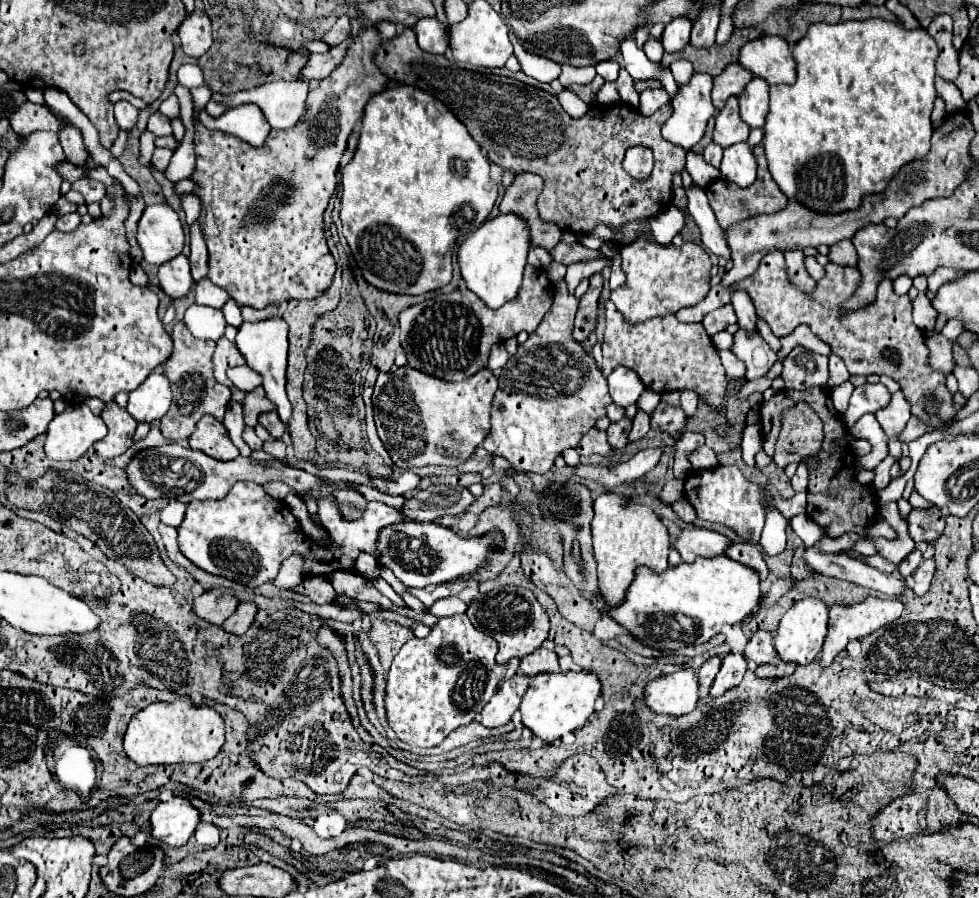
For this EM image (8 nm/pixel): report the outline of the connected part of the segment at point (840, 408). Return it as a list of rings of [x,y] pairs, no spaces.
[[[846,381],[841,385],[838,385],[830,392],[830,398],[834,405],[834,409],[838,411],[838,414],[842,416],[848,408],[849,399],[854,390],[854,386],[850,381]]]

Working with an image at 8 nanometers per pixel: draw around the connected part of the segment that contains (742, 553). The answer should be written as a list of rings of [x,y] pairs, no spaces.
[[[734,541],[734,545],[730,545],[730,549],[726,551],[726,555],[728,555],[730,559],[734,559],[734,561],[738,561],[738,563],[742,563],[742,565],[748,565],[750,569],[754,569],[754,571],[760,575],[762,581],[768,579],[770,571],[768,571],[768,567],[766,567],[760,551],[758,551],[754,545]]]

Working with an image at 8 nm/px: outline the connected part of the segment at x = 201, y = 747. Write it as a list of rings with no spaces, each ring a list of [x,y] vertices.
[[[178,699],[174,703],[156,701],[140,709],[128,723],[124,751],[138,765],[200,763],[212,759],[220,751],[224,733],[224,717],[210,705],[192,705],[188,699]]]

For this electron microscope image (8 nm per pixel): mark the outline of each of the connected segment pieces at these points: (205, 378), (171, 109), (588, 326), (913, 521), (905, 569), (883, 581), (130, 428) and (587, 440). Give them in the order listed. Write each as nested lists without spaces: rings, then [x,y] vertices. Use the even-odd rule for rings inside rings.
[[[184,323],[174,325],[172,339],[174,339],[174,351],[164,365],[164,373],[170,377],[174,397],[172,397],[172,407],[168,409],[166,417],[162,417],[160,429],[168,439],[184,439],[190,437],[196,421],[206,413],[222,421],[232,391],[214,379],[214,363],[212,363],[212,355],[216,349],[214,341],[194,339]]]
[[[170,95],[168,99],[164,99],[162,103],[160,103],[160,111],[168,117],[168,119],[172,119],[172,117],[176,117],[178,115],[178,97],[176,95]]]
[[[596,273],[590,277],[590,287],[580,299],[580,307],[576,311],[576,323],[574,323],[574,339],[584,341],[594,329],[596,329],[596,317],[598,317],[598,299],[602,291],[602,273]]]
[[[934,505],[928,509],[912,509],[908,515],[908,531],[916,543],[934,543],[944,531],[942,511]]]
[[[914,549],[914,551],[898,565],[900,575],[902,575],[902,577],[910,577],[920,563],[922,563],[922,551],[920,551],[920,549]]]
[[[806,547],[804,549],[804,561],[822,575],[836,577],[836,579],[846,579],[852,583],[858,583],[862,587],[870,587],[880,591],[882,595],[894,597],[900,595],[904,589],[904,583],[896,575],[882,573],[874,567],[868,567],[866,563],[846,557],[846,555],[836,555],[836,553],[824,553],[816,547]]]
[[[106,403],[100,417],[108,425],[108,435],[102,441],[94,443],[94,451],[104,459],[122,455],[132,445],[132,435],[138,423],[126,409],[118,407],[116,403]]]
[[[598,427],[590,429],[586,437],[582,437],[582,445],[578,445],[580,455],[590,455],[590,453],[600,453],[600,455],[610,455],[614,449],[608,443],[606,431],[600,431]]]

